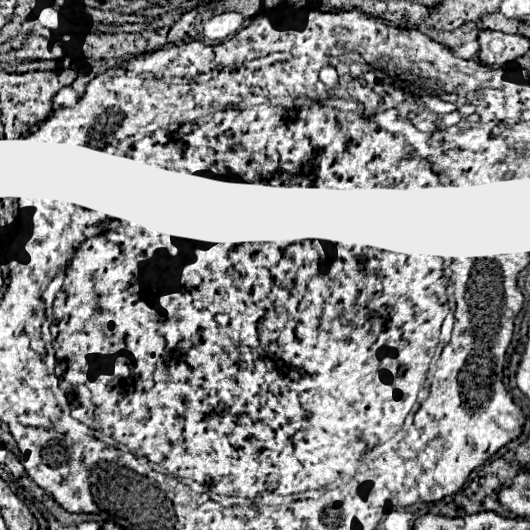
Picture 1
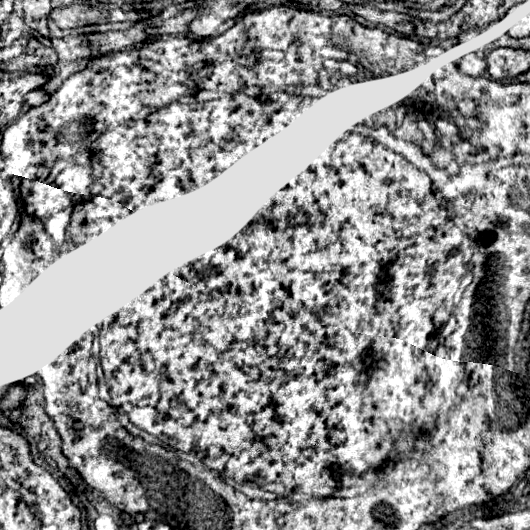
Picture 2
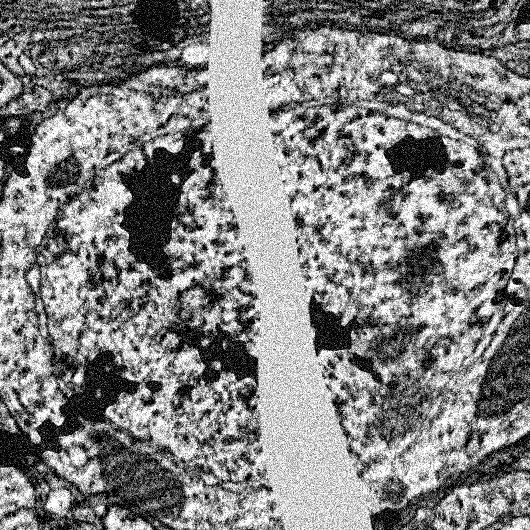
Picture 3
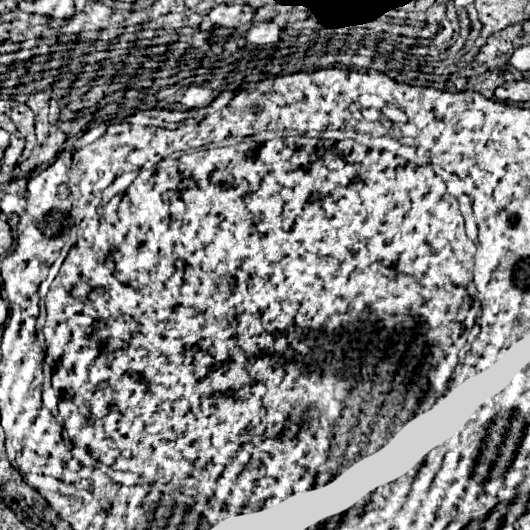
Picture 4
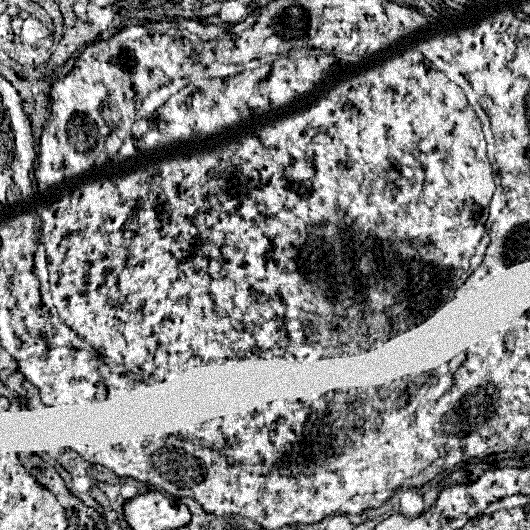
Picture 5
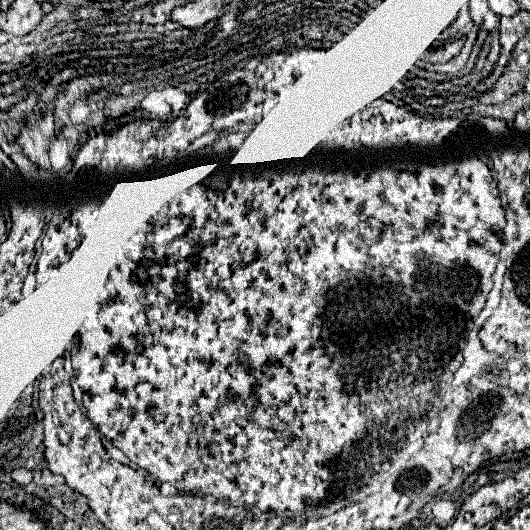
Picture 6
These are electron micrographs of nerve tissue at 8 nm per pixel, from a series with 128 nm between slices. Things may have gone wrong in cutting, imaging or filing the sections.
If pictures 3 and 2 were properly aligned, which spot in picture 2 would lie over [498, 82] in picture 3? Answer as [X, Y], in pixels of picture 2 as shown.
[459, 85]

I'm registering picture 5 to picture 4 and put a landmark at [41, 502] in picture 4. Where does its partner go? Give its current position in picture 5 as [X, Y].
[20, 367]

